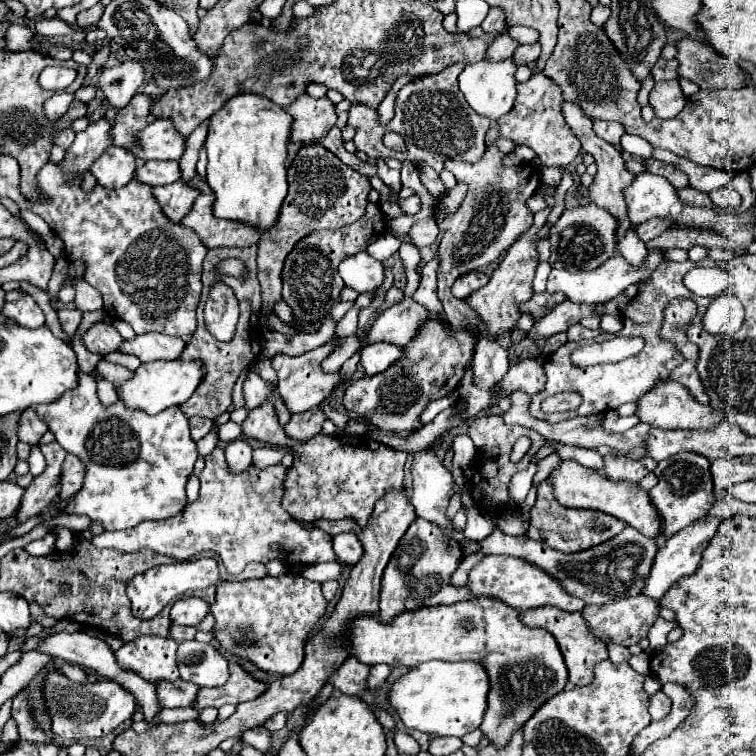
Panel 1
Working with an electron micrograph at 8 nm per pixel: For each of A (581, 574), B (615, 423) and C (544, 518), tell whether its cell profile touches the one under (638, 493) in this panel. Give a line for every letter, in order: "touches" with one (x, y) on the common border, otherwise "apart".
A: touches (642, 533)
B: apart
C: touches (609, 515)

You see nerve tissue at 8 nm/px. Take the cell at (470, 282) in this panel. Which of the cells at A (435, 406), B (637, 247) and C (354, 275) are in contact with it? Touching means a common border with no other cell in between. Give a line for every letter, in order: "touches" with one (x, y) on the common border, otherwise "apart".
A: apart
B: apart
C: apart

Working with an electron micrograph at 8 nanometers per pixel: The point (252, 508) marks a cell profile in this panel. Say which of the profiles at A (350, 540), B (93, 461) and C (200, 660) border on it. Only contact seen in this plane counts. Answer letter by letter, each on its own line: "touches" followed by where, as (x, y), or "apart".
A: touches (333, 549)
B: touches (146, 520)
C: apart

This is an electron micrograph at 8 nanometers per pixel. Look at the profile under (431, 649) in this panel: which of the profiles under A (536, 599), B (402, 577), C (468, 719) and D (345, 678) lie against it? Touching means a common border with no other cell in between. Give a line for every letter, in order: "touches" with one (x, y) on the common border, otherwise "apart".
A: touches (498, 599)
B: touches (421, 607)
C: touches (463, 661)
D: touches (359, 659)

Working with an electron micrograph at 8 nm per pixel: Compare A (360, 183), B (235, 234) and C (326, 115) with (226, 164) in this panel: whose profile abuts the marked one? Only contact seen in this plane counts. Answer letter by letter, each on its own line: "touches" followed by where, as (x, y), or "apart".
A: touches (281, 205)
B: touches (226, 218)
C: touches (290, 124)

